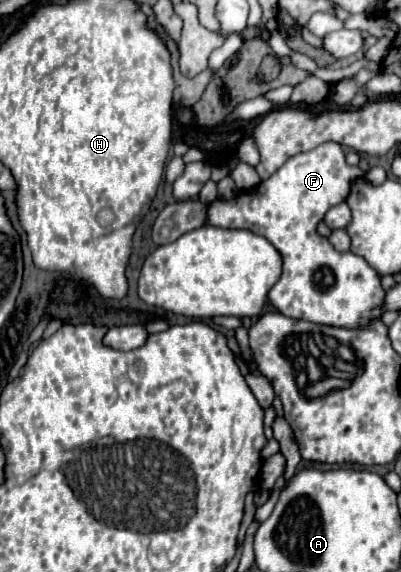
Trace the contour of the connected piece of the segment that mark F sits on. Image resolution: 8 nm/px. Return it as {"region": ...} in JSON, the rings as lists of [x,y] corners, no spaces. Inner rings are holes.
{"region":[[[322,143],[312,151],[298,153],[290,157],[270,179],[262,181],[250,191],[240,191],[234,199],[216,199],[208,205],[208,219],[206,225],[216,225],[224,229],[248,229],[256,235],[266,237],[282,255],[282,275],[278,283],[270,289],[268,301],[284,315],[294,319],[304,319],[322,325],[334,327],[364,327],[362,323],[368,321],[374,311],[382,305],[384,289],[380,285],[380,275],[358,255],[354,253],[340,253],[332,247],[326,237],[318,235],[318,223],[324,219],[326,211],[332,205],[346,201],[348,191],[352,187],[352,179],[364,177],[360,167],[350,167],[344,159],[344,151],[338,143]]]}

